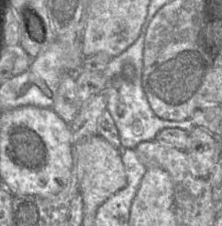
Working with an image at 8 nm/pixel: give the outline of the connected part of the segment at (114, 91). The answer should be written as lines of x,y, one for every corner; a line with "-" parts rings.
142,32
126,51
110,59
103,73
106,78
105,94
108,99
106,112
109,112
114,119
122,148
133,150
141,142
155,140
157,134
163,129
179,128
190,133
195,128
191,119
164,120
152,111
142,86
144,40
145,32

